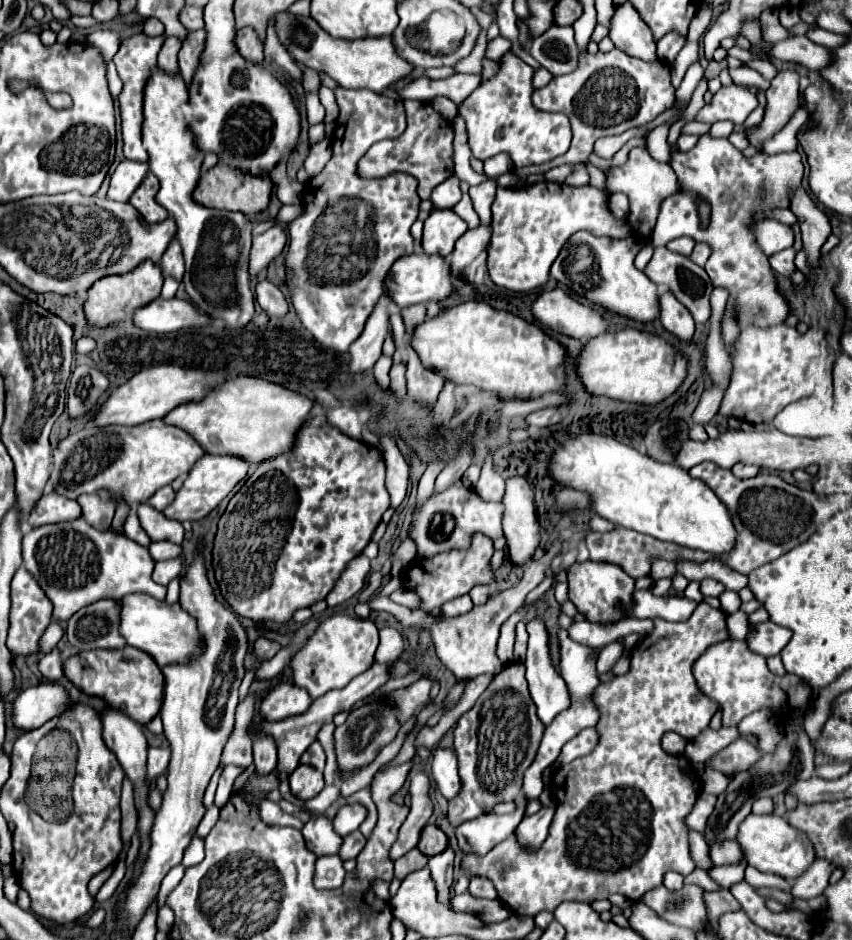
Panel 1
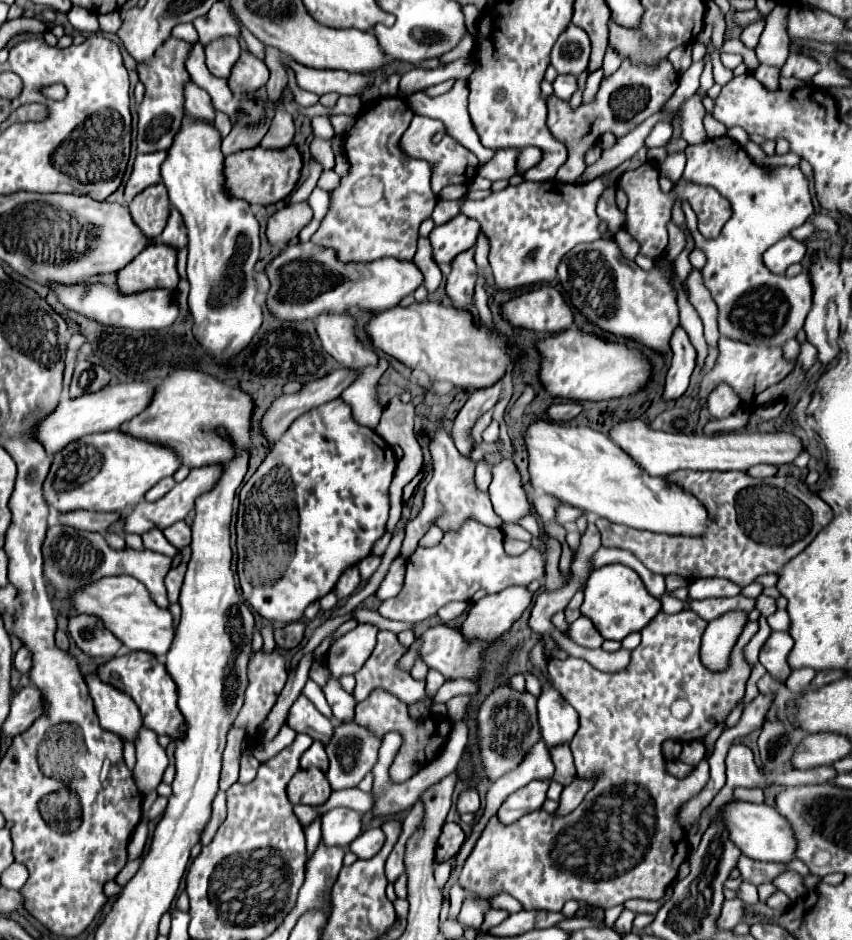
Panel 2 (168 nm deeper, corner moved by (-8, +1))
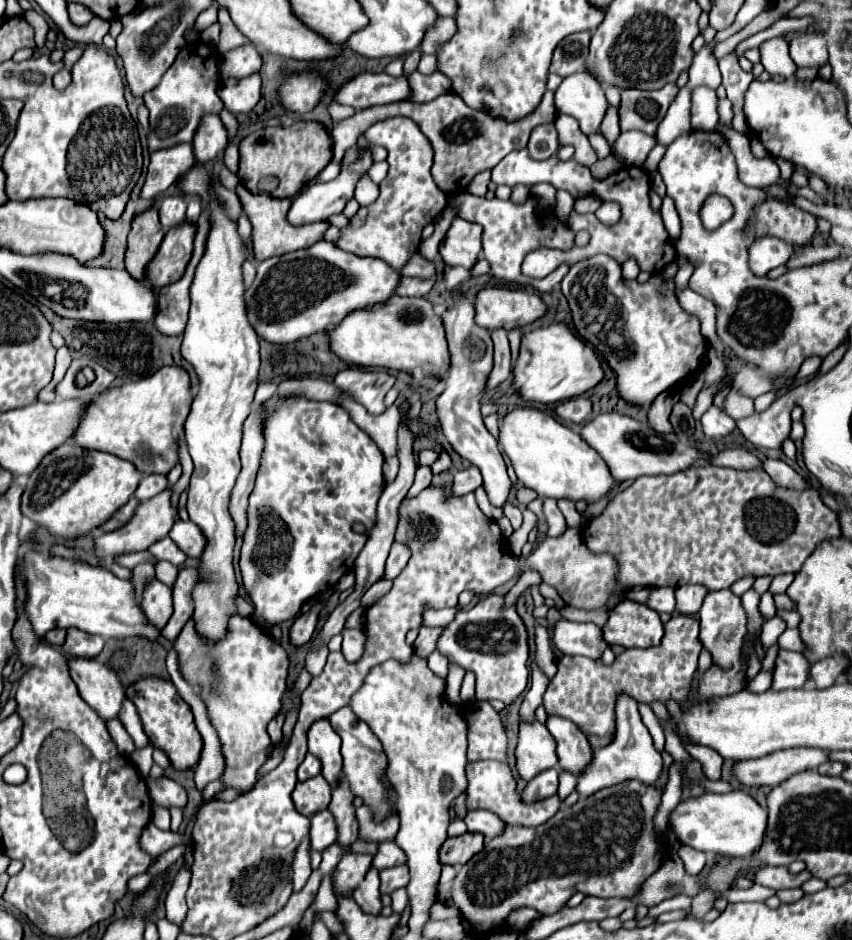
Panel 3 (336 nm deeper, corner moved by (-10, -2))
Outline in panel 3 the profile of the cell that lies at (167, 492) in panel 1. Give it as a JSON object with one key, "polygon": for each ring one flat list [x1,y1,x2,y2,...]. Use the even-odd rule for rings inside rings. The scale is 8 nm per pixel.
{"polygon":[[150,474,150,476,144,476,134,492,134,496,138,500,148,500,156,494,160,494,164,488,168,488,168,480,164,474]]}

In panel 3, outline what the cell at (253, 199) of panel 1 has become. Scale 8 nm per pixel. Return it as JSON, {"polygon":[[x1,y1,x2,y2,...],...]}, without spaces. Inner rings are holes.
{"polygon":[[298,120,288,128,274,126,248,134,240,142,240,170,242,184,254,194,268,194,274,198,292,198,306,184,316,180,320,170,332,160,330,132,314,120]]}

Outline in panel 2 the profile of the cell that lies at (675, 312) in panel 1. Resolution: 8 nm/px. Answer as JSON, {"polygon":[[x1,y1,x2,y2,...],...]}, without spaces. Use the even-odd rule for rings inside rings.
{"polygon":[[678,325,678,329,674,331,670,339,670,349,674,357,672,357,672,365,666,377,666,385,664,385,664,399,678,399,688,389,690,375,696,363,696,349,692,347,690,337,682,329,682,325]]}

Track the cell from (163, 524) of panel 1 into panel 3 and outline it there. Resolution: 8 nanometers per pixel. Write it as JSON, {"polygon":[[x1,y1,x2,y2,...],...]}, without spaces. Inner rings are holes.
{"polygon":[[174,522,172,530,170,530,170,538,182,548,182,552,186,552,190,558,200,558,204,548,206,548,206,538,202,534,202,530,194,524,194,522]]}

